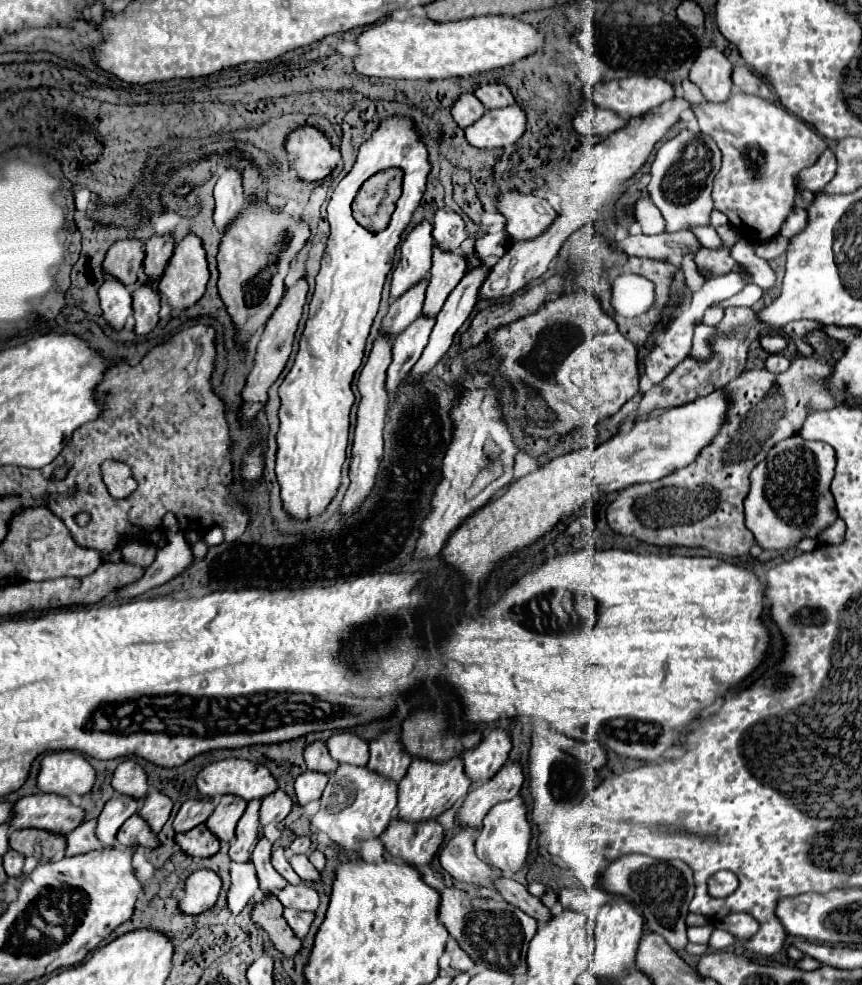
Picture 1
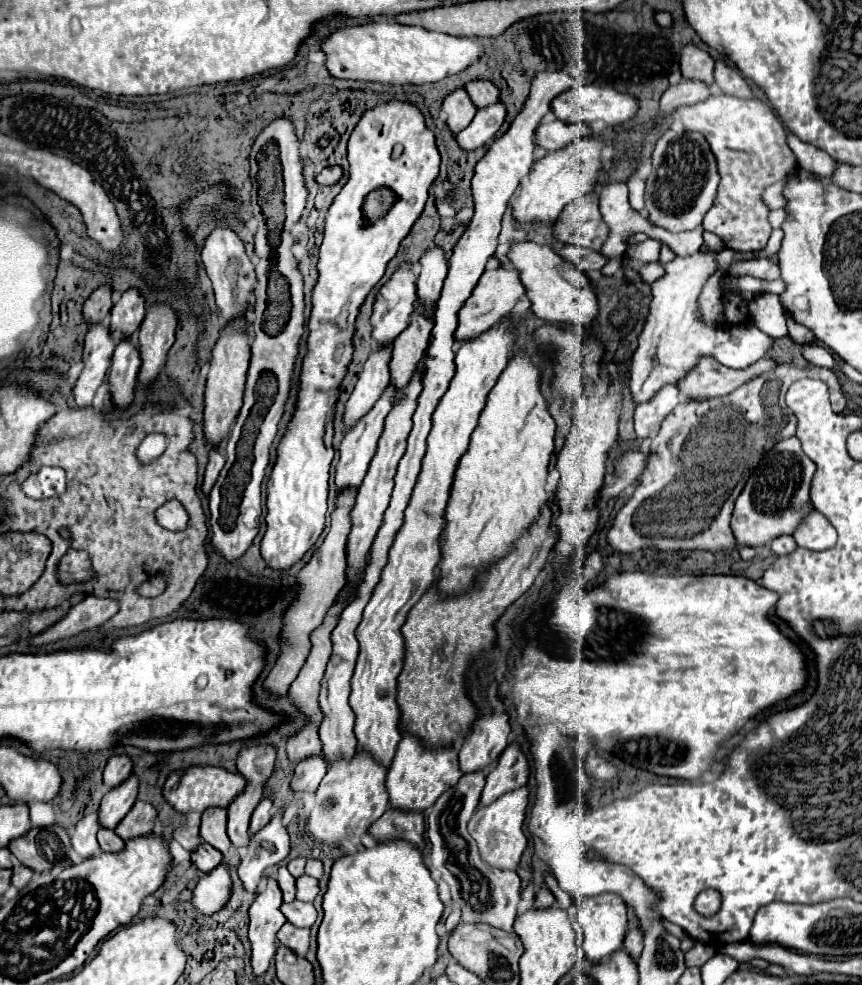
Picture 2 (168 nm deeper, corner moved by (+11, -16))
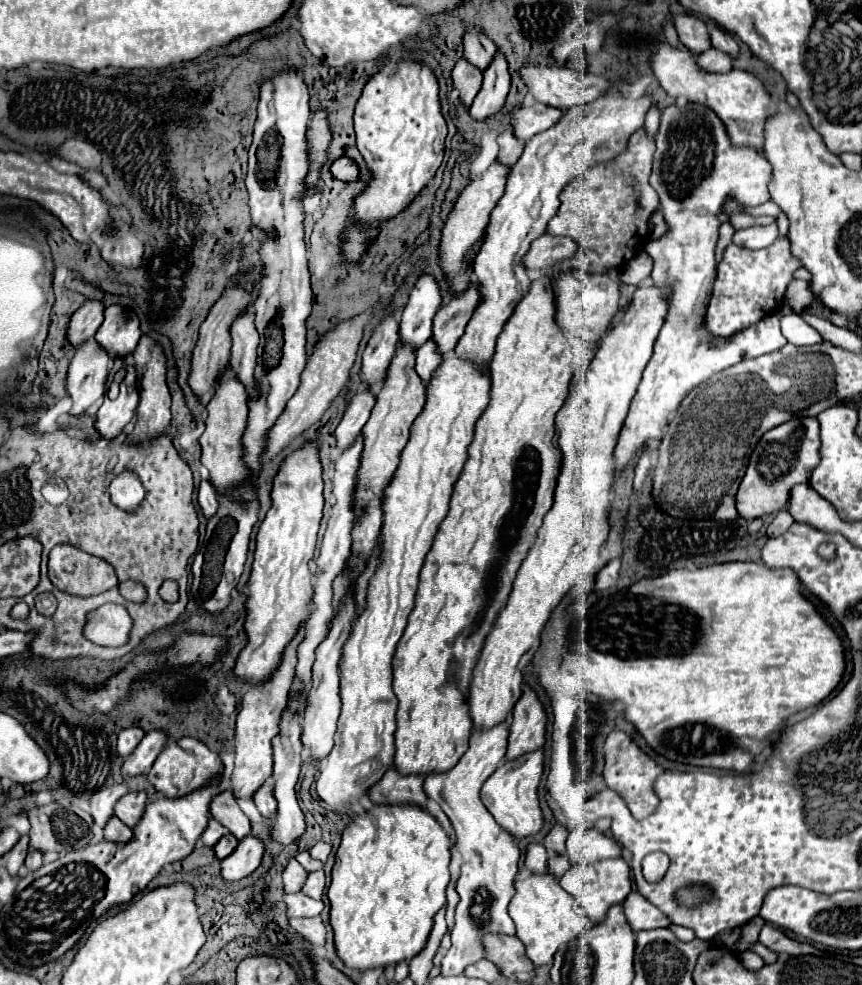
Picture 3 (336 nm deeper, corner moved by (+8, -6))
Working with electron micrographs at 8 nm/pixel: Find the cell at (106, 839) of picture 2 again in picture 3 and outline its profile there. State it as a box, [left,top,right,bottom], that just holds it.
[105,816,133,842]

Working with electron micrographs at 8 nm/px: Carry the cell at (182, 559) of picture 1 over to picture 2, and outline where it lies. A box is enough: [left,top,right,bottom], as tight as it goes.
[34,596,118,646]

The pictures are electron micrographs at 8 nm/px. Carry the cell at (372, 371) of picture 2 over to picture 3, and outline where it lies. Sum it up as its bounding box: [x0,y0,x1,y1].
[335,390,375,450]

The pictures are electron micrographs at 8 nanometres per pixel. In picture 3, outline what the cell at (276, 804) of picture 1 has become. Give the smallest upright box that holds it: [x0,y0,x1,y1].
[255,780,277,818]

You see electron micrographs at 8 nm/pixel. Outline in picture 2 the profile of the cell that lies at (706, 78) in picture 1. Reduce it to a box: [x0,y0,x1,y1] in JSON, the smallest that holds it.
[680,46,714,84]

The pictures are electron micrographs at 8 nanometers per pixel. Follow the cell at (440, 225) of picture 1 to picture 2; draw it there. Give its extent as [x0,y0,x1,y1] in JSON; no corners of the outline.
[418,246,448,314]

